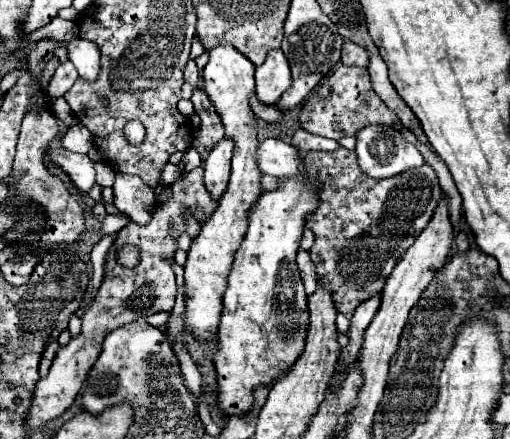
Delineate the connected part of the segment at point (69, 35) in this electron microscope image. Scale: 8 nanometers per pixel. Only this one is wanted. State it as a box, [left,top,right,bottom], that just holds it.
[28,16,78,42]

